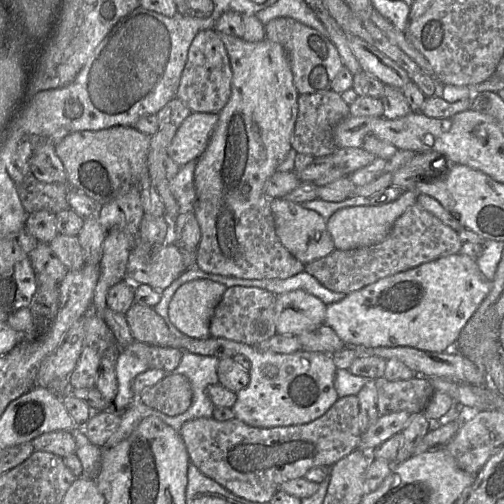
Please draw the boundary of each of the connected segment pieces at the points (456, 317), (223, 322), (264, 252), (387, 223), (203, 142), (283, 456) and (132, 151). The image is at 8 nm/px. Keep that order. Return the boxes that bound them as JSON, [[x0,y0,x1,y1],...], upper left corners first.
[[325,253,491,352],[210,285,276,345],[194,194,305,279],[326,190,417,250],[169,113,217,166],[179,395,359,503],[56,126,151,206]]

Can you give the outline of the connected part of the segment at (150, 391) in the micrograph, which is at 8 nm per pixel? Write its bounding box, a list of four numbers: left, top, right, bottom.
[136,372,193,416]

